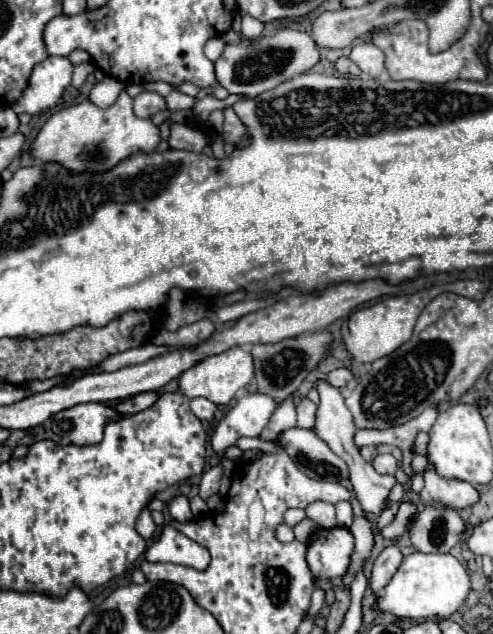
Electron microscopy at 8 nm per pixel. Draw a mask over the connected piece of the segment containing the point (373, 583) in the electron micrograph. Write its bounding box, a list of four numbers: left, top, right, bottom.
[369,545,403,593]

